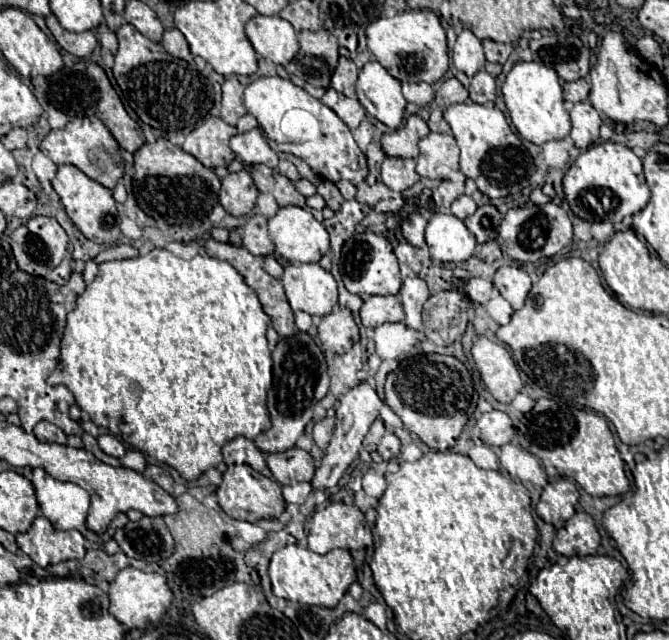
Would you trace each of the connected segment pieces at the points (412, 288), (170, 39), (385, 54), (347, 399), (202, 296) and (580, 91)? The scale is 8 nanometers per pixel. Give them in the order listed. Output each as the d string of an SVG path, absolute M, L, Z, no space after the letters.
M418 276L414 278L406 278L402 288L400 288L400 304L406 312L406 320L404 324L412 330L422 330L422 306L428 300L428 288L426 282L420 280Z
M172 28L172 30L166 30L164 32L164 38L162 38L162 46L166 48L166 52L170 52L172 56L180 58L180 60L186 60L186 62L194 62L194 56L186 44L186 38L184 34L178 30L178 28Z
M408 10L392 18L378 18L366 28L368 48L374 58L400 82L438 82L450 64L446 32L430 10Z
M358 382L354 388L350 388L340 398L340 408L336 410L336 430L334 430L334 436L332 436L330 446L326 450L326 456L322 458L322 462L320 462L318 470L316 470L312 486L316 486L316 488L332 488L342 478L346 468L358 456L362 440L364 440L370 424L378 418L382 406L384 406L384 402L378 398L376 390L368 382Z
M154 248L144 256L130 258L130 260L114 260L102 262L98 266L98 274L90 286L78 296L76 308L68 314L68 324L62 336L62 354L60 354L60 368L52 372L47 380L48 384L64 384L76 398L78 406L86 410L96 426L108 428L114 436L120 434L124 442L138 448L142 454L156 458L178 470L184 480L196 480L208 468L214 468L222 462L222 446L236 436L246 436L254 440L260 432L266 432L270 424L266 398L268 388L272 384L272 354L268 350L266 332L270 326L270 316L264 312L258 294L246 284L244 276L228 262L210 258L210 256L194 256L192 260L178 258L170 250Z
M584 78L574 80L574 82L562 82L562 88L564 88L564 100L574 102L574 104L584 102L590 92L590 84Z

